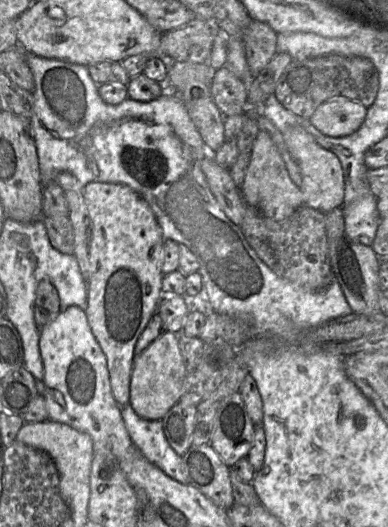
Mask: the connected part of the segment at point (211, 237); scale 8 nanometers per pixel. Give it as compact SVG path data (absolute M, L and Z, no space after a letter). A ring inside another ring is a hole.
M25 53L35 82L31 122L43 189L65 171L73 174L82 187L90 182L118 183L130 187L151 207L164 239L186 245L197 257L202 289L206 290L214 311L226 315L246 315L254 326L255 338L270 335L279 339L295 339L305 330L353 312L336 277L322 289L301 287L278 276L257 255L241 227L226 216L210 190L201 163L212 154L179 95L166 89L161 97L149 102L128 97L118 105L110 105L100 97L98 85L90 77L87 66Z

